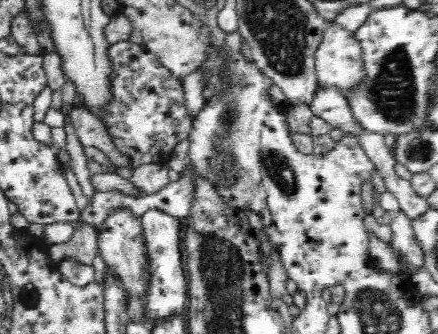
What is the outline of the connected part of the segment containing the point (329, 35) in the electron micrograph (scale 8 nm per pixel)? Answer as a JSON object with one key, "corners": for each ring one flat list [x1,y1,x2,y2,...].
{"corners":[[329,21,315,55,318,84,334,86,347,96,347,92,362,78,361,45,354,32,345,30,338,22]]}

